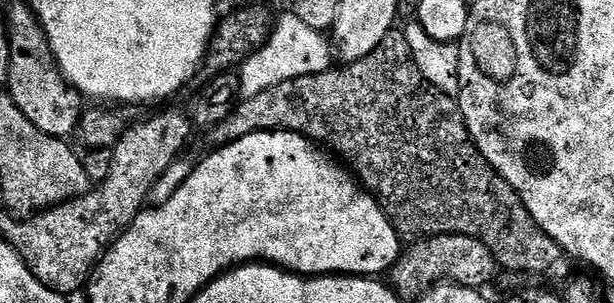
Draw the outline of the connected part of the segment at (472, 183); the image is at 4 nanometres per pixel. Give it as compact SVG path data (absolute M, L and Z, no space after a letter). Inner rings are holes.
M402 30L389 32L370 54L358 61L343 63L341 66L332 67L327 72L320 74L308 74L304 78L280 82L280 86L272 86L272 90L264 90L264 94L239 99L238 103L234 105L234 109L228 114L228 118L224 118L224 122L220 122L214 128L209 129L208 136L212 142L211 145L221 146L236 142L253 132L273 132L275 130L295 132L313 140L315 144L329 149L353 173L358 183L377 200L379 206L386 211L386 217L392 222L392 226L398 231L399 237L405 238L407 241L427 240L429 236L443 236L444 234L471 236L484 242L484 246L488 246L488 250L492 250L492 254L498 260L499 265L505 271L507 268L510 272L546 272L558 259L563 259L562 249L544 230L540 230L540 226L524 206L520 194L516 194L516 190L512 190L512 186L508 186L506 179L479 154L478 147L474 145L474 140L470 136L468 126L462 117L462 111L458 108L457 99L434 88L422 76L414 64L412 50L408 46L408 38L405 37Z

